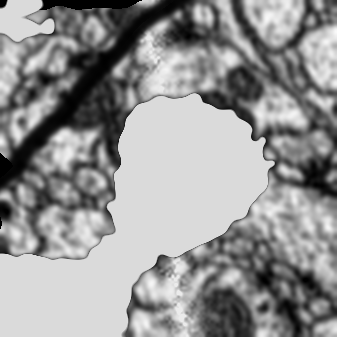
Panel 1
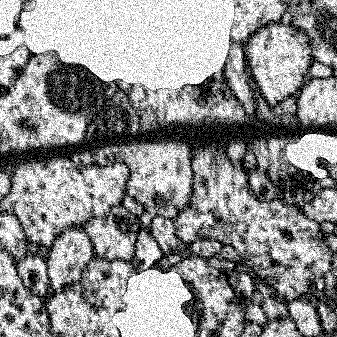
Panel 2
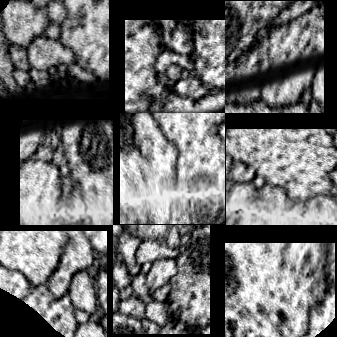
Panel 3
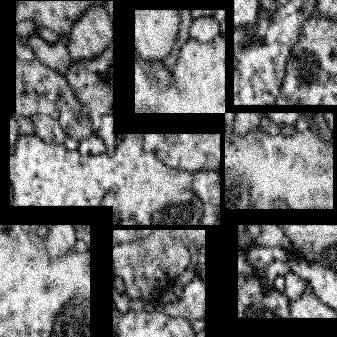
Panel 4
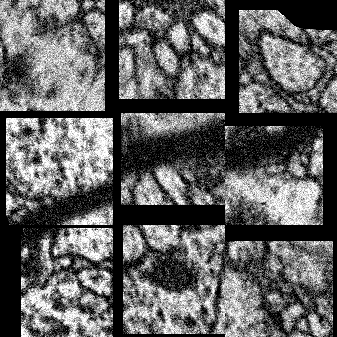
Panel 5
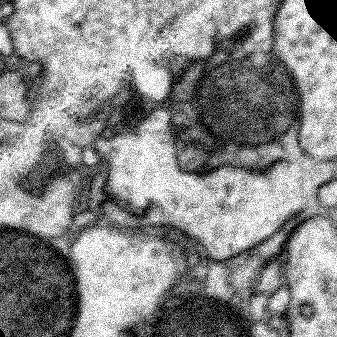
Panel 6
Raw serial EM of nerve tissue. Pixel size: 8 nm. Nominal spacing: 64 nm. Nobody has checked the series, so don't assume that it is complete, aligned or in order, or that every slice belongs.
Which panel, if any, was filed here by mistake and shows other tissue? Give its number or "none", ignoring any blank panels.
6

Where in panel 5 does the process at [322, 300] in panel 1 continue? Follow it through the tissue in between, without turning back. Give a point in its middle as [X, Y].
[319, 328]

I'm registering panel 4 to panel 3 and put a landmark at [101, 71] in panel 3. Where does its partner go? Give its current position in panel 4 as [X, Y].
[138, 312]

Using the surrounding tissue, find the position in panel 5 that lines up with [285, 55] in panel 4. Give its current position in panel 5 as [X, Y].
[211, 293]

